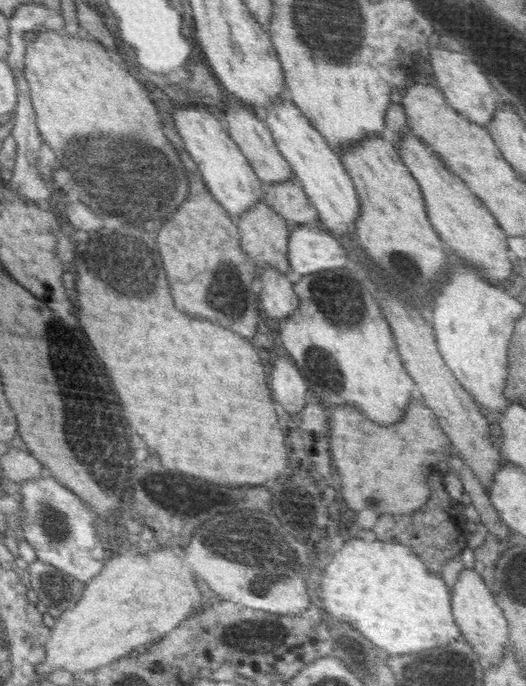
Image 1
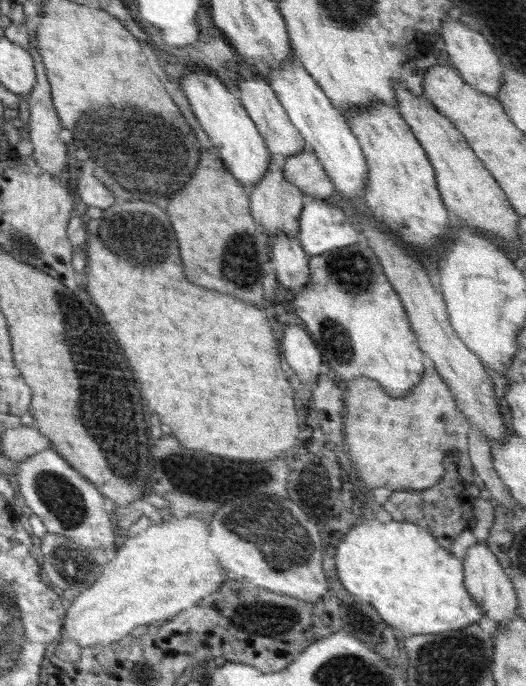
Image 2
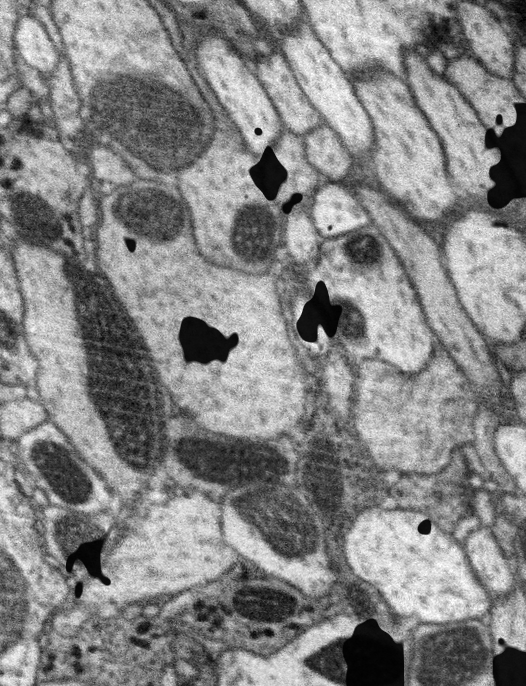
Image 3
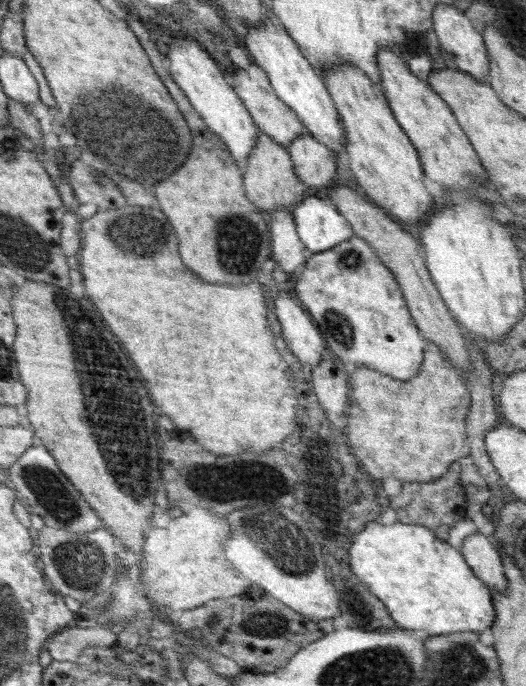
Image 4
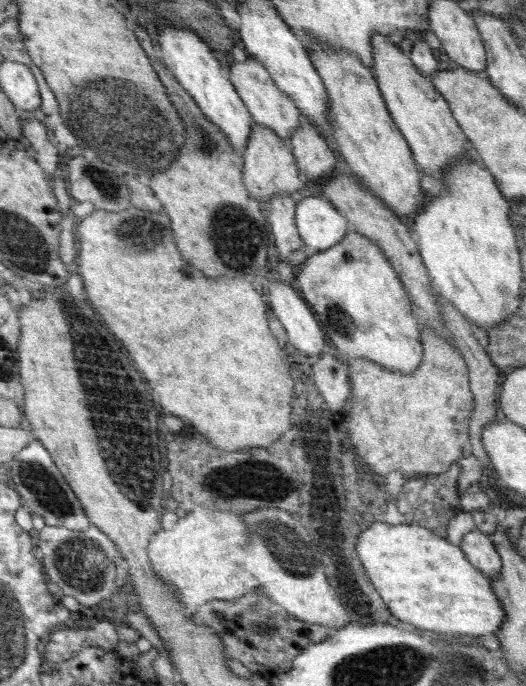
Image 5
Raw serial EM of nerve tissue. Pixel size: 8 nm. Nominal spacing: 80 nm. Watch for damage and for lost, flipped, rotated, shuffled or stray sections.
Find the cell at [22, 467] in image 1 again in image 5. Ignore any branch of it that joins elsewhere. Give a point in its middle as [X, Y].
[1, 444]

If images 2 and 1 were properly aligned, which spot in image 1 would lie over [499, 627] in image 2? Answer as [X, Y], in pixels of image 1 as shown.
[488, 646]

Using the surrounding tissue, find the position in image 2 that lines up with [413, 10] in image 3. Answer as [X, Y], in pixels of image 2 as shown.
[391, 23]

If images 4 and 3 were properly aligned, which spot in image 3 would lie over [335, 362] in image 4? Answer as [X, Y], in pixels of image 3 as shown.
[344, 347]

